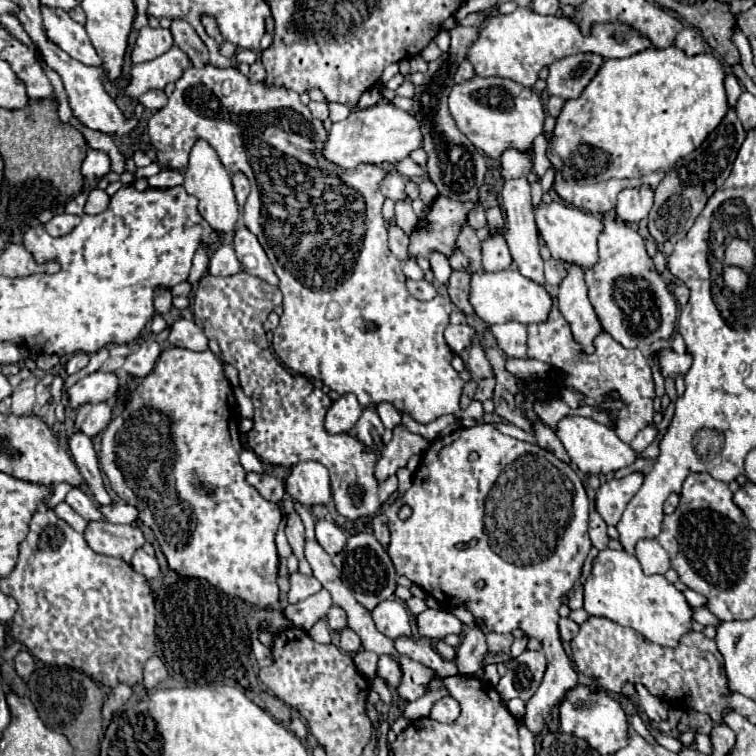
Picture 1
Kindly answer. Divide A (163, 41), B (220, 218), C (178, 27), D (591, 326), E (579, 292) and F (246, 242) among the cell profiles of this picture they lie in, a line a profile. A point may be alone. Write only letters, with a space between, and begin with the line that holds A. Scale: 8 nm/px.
A
B
C
D E
F

